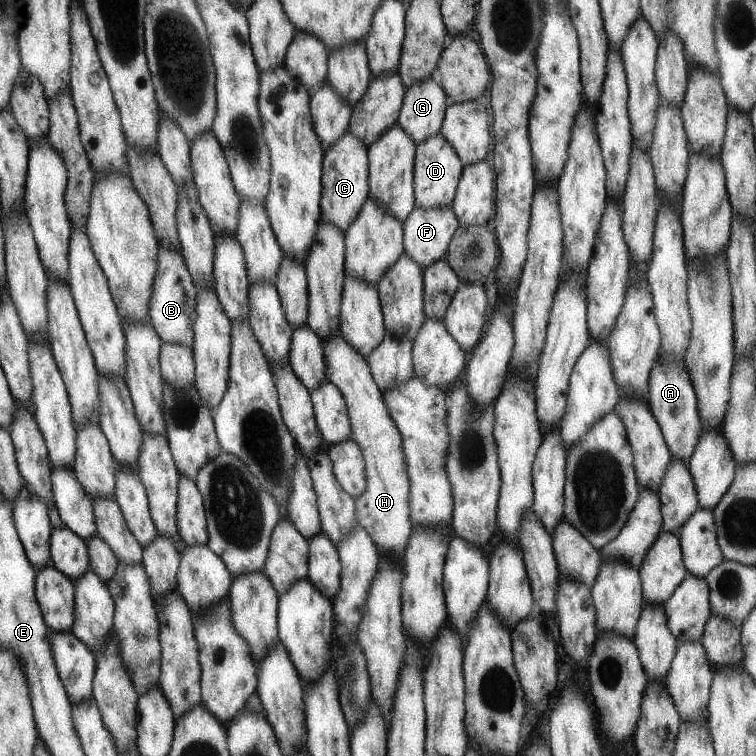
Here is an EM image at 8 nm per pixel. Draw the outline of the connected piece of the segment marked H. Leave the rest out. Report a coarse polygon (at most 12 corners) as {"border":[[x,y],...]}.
{"border":[[322,343],[364,460],[357,523],[403,562],[411,534],[402,440],[366,358]]}

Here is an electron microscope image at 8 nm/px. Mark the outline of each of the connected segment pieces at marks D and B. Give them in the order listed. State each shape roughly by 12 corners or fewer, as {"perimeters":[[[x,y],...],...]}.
{"perimeters":[[[441,131],[414,148],[417,208],[451,208],[463,166]],[[157,244],[149,317],[192,346],[196,288],[180,250]]]}

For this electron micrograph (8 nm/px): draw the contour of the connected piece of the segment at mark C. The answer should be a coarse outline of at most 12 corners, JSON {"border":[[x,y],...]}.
{"border":[[345,132],[324,150],[320,218],[342,233],[368,197],[368,160]]}

